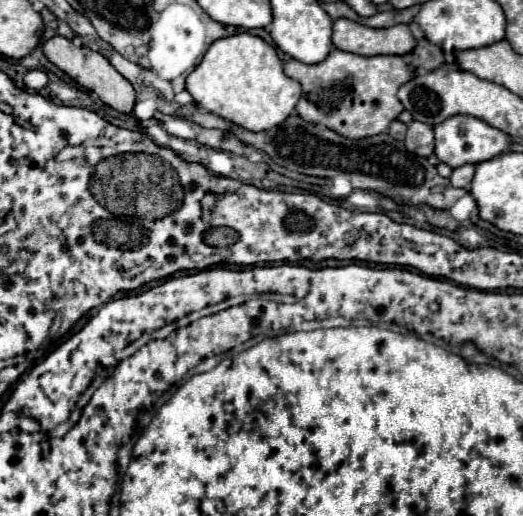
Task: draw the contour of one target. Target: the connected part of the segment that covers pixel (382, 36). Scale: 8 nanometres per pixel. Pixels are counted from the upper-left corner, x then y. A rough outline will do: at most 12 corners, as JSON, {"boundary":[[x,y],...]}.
{"boundary":[[334,21],[332,41],[356,55],[406,55],[416,47],[408,25],[372,29]]}

